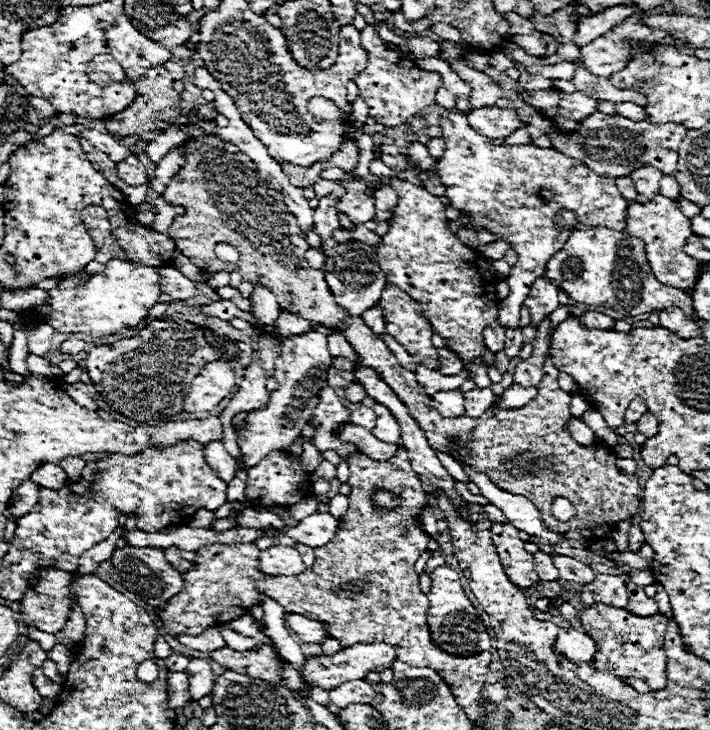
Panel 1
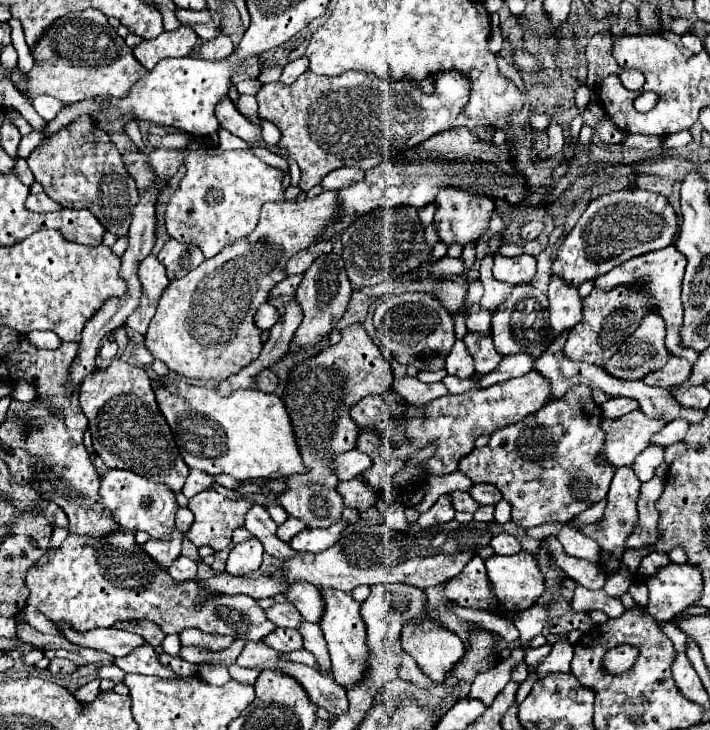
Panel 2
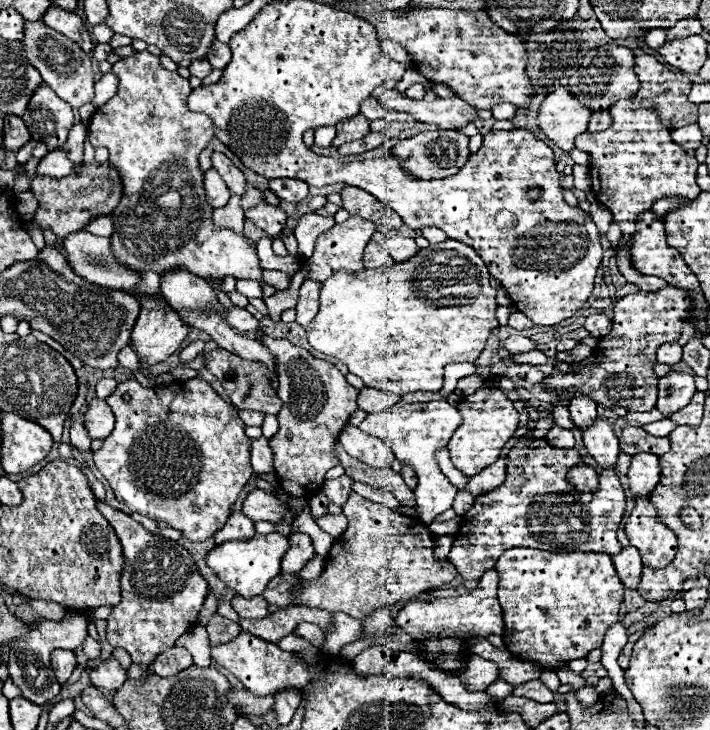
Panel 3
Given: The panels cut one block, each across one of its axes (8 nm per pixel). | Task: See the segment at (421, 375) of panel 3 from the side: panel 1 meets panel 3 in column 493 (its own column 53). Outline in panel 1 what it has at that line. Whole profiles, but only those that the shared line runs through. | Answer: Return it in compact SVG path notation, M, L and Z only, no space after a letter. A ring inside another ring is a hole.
M110 260L104 272L78 280L78 272L60 278L60 284L48 290L48 302L28 310L28 324L44 322L56 332L82 332L92 338L116 334L136 326L160 298L160 274L152 266L138 262Z

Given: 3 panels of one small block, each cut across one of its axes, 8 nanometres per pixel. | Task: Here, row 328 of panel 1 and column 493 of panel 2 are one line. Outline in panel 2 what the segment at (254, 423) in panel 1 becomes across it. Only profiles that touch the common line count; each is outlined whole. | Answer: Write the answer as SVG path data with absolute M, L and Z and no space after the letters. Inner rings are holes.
M532 284L514 286L510 296L494 310L492 314L492 340L500 354L518 354L528 352L532 358L538 358L544 348L552 342L548 336L548 300L546 294L536 290Z

